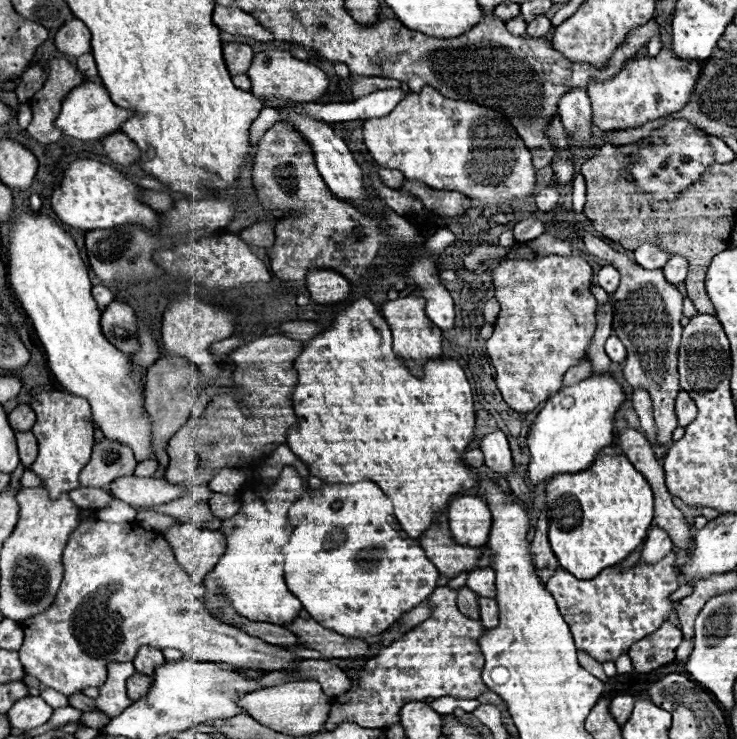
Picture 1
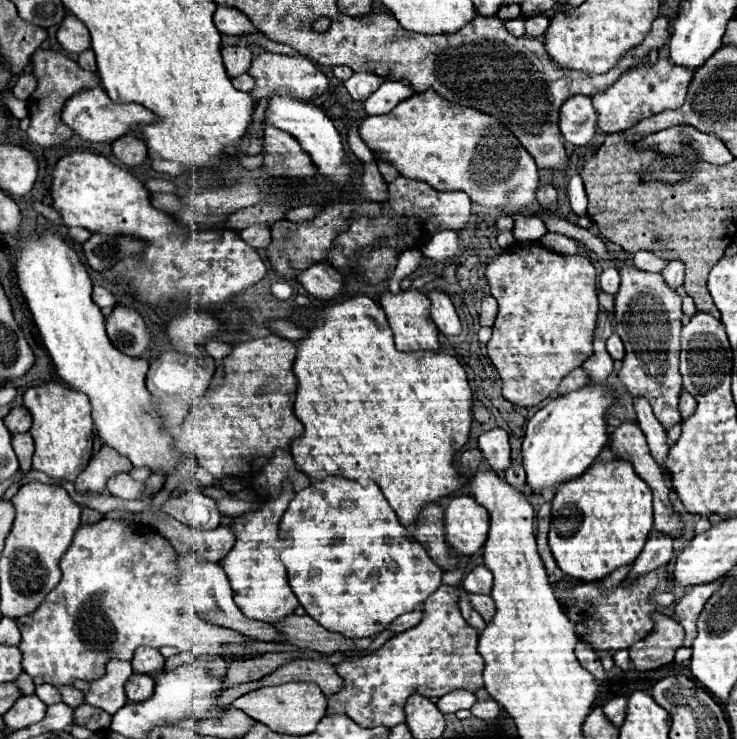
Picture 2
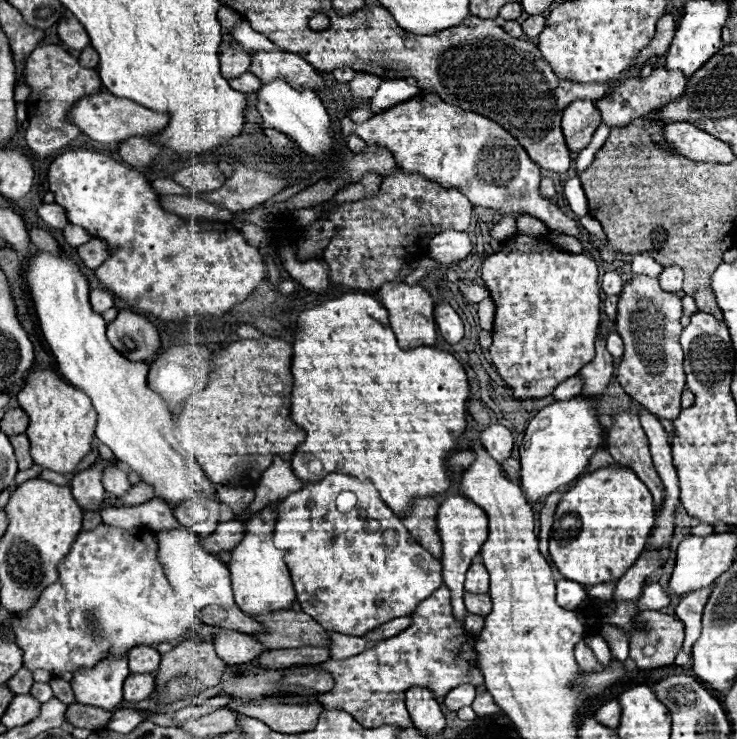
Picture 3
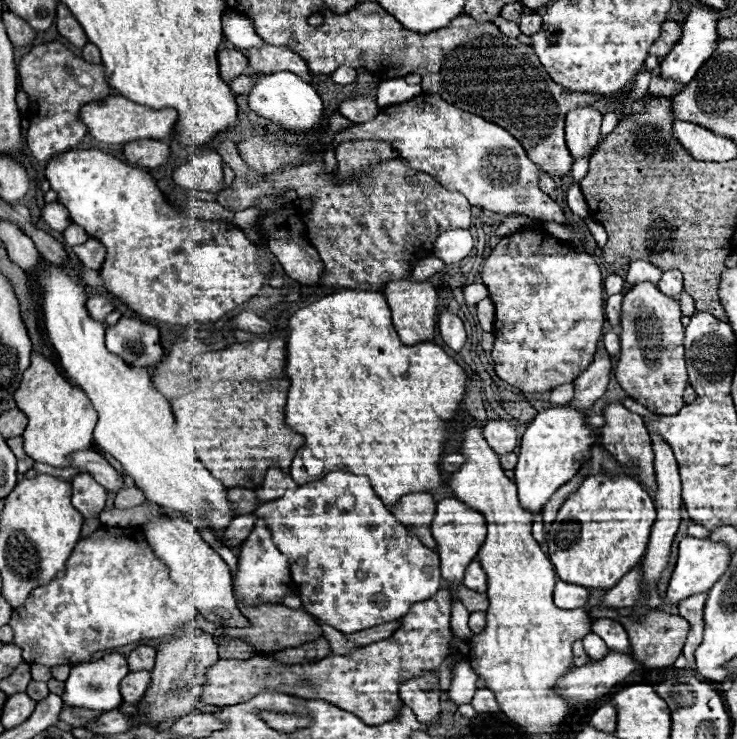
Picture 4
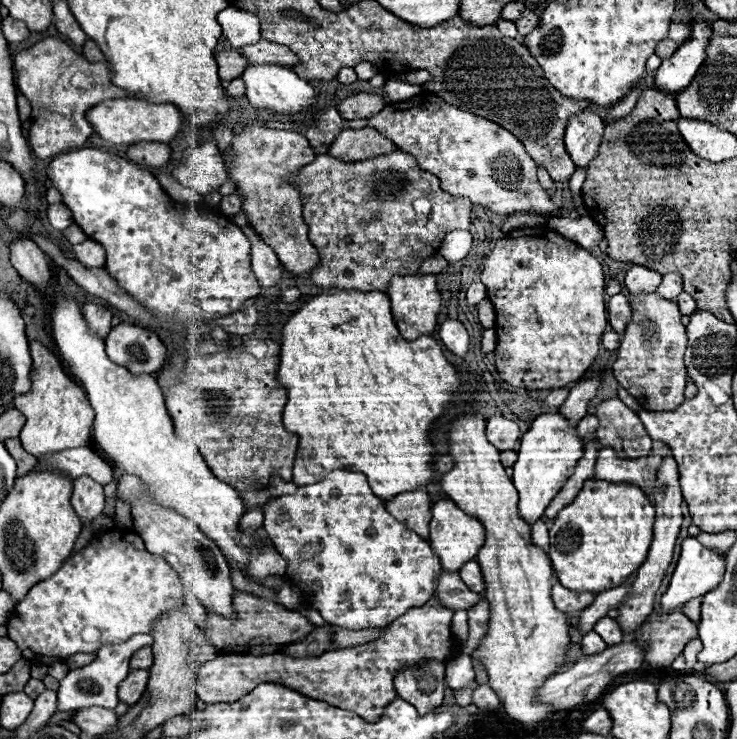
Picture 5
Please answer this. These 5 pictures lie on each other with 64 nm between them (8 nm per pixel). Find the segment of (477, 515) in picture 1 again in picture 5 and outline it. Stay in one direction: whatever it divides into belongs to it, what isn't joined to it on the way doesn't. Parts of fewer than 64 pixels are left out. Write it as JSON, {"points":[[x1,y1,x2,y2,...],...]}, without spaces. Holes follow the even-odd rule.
{"points":[[440,500,432,504,432,520,430,520,430,538,428,538,434,554,440,558,444,570,460,570,468,560,476,556,476,550,484,544,484,526,468,516,452,500],[458,610,452,618,452,634,460,638,462,642,468,638,468,626,466,626,466,610]]}

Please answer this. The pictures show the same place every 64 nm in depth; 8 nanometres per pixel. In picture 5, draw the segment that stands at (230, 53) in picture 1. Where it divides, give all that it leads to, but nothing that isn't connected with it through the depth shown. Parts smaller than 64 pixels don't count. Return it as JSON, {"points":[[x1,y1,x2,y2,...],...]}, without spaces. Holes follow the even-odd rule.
{"points":[[228,50,228,52,220,52,216,54,216,64,218,64,218,76,222,82,228,82,230,78,238,78,244,70,244,66,248,66,248,60,234,52,234,50]]}

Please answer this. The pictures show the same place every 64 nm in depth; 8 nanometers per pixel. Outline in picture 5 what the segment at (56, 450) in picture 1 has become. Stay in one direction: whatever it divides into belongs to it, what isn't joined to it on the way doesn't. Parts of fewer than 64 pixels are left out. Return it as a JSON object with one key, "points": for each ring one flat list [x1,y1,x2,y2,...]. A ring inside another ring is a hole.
{"points":[[30,342,32,352,32,388,30,394,22,394,14,398,16,408,26,416,26,424,22,428,20,440,26,452,30,454,52,454,76,446,88,446,92,436,92,422,94,422,94,410,90,408,90,402,86,398,86,392,66,374,60,360,42,344,42,342]]}

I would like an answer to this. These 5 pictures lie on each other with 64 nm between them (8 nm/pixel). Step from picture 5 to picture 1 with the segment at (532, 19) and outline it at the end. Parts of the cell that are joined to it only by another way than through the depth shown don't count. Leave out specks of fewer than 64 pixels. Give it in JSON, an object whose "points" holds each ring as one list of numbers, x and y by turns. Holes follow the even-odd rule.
{"points":[[536,16,532,22,528,22,528,34,534,38,544,38,550,32,552,24,546,16]]}

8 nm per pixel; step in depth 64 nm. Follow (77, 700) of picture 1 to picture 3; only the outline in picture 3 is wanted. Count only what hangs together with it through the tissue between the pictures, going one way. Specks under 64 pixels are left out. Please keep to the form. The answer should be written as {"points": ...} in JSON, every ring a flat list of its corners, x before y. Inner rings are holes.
{"points":[[52,678,48,684,50,684,54,696,58,696,64,704,72,704,72,702,74,702,74,696,72,696,72,690,70,690,70,682,64,682,64,680,58,680,58,678]]}

